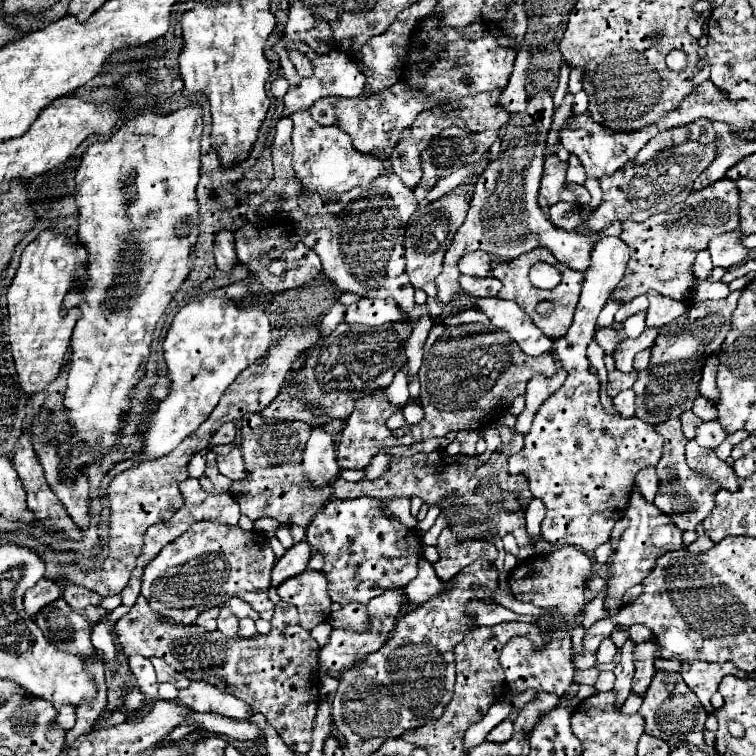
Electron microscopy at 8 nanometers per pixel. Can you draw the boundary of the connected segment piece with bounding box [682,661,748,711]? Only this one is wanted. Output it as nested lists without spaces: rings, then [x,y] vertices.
[[[692,661],[684,663],[682,677],[686,685],[698,695],[700,703],[710,711],[710,697],[716,693],[718,683],[724,675],[736,675],[736,677],[748,677],[744,671],[740,671],[734,663],[706,663],[706,661]]]

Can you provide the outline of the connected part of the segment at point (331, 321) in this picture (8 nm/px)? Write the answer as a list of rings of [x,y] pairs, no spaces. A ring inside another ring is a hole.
[[[334,305],[334,307],[322,317],[322,321],[318,323],[320,337],[326,337],[326,335],[330,335],[330,333],[336,329],[336,325],[344,319],[344,311],[346,311],[344,305]]]

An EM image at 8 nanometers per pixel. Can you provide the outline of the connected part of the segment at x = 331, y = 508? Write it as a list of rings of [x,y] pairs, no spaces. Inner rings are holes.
[[[332,499],[326,503],[314,521],[306,529],[306,541],[312,549],[324,555],[324,573],[328,577],[328,595],[332,601],[340,605],[348,605],[352,601],[368,603],[374,595],[392,589],[404,589],[418,573],[418,557],[422,557],[422,537],[416,529],[408,529],[398,519],[384,513],[386,507],[380,499]]]

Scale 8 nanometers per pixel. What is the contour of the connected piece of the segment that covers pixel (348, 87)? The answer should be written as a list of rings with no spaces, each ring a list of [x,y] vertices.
[[[280,37],[278,43],[272,47],[274,51],[278,51],[278,55],[280,55],[280,67],[284,69],[284,75],[286,75],[286,79],[290,83],[290,89],[284,95],[284,111],[282,111],[282,115],[290,117],[292,113],[296,113],[300,109],[310,109],[310,105],[314,101],[318,101],[322,97],[328,97],[328,95],[336,95],[336,97],[358,97],[358,95],[362,95],[364,85],[366,85],[366,75],[358,69],[356,63],[352,63],[352,59],[348,55],[344,55],[342,51],[336,51],[336,49],[332,49],[326,55],[320,55],[316,51],[308,51],[310,61],[314,63],[314,75],[310,79],[302,79],[302,77],[298,77],[294,65],[288,59],[286,47],[290,47],[290,45],[292,45],[290,39]]]

